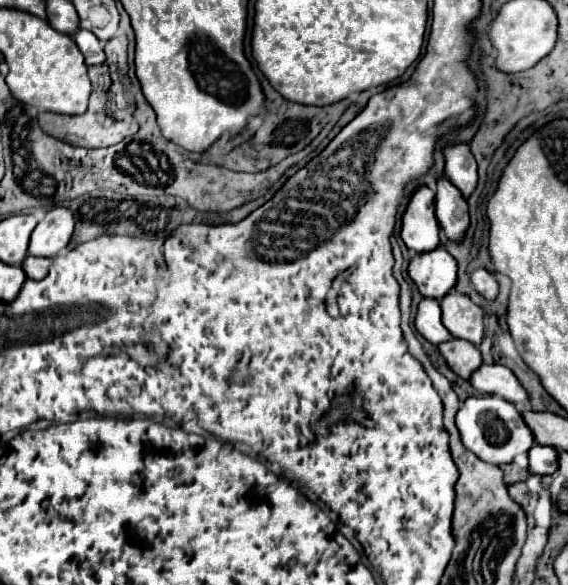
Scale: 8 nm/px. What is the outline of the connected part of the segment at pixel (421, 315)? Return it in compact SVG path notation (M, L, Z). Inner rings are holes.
M421 299L415 315L415 329L433 345L449 341L451 335L441 323L441 307L437 299Z

